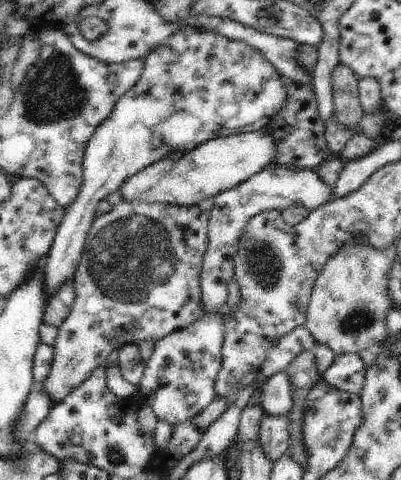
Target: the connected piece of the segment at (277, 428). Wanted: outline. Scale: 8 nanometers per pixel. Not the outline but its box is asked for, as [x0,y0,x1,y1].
[258,414,289,462]

